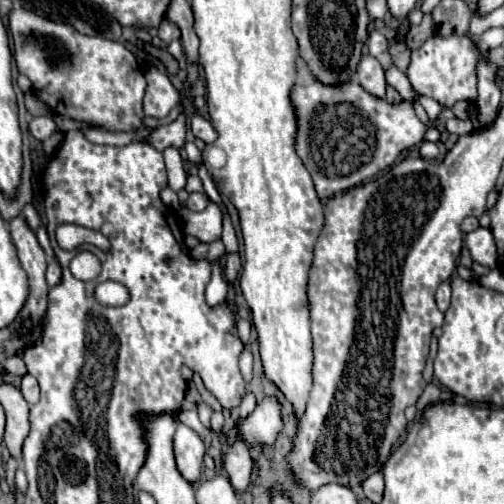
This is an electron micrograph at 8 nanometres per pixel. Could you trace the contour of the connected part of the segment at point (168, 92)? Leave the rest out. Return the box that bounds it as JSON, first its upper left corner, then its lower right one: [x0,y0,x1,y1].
[143,67,181,119]

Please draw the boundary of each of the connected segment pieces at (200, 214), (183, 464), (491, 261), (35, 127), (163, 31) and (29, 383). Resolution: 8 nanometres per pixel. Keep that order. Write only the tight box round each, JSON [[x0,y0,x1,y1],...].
[[179,203,221,243],[175,425,205,483],[465,229,497,267],[29,117,57,141],[159,19,181,45],[21,373,39,405]]

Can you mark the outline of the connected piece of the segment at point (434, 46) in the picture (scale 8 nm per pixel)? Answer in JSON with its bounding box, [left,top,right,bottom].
[409,35,479,105]

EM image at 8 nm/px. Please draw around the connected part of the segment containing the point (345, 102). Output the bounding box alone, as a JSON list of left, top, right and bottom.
[291,81,435,201]

